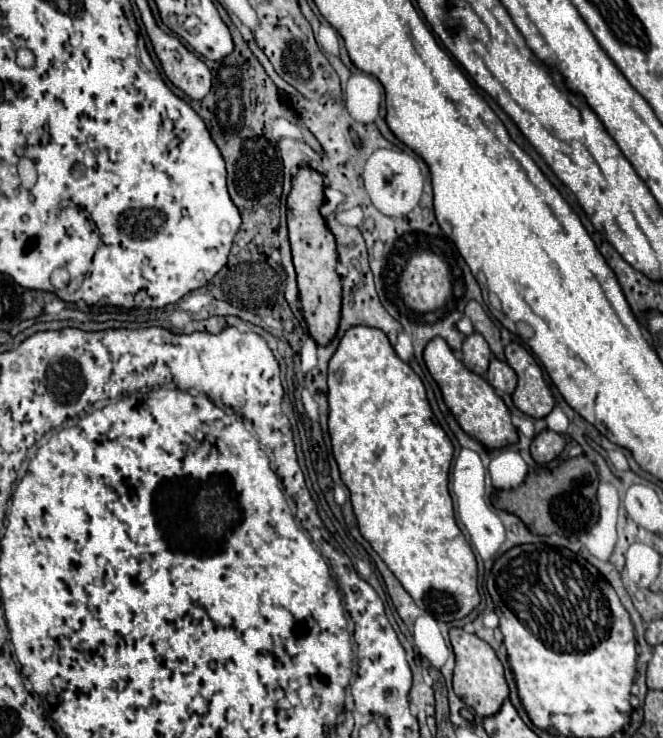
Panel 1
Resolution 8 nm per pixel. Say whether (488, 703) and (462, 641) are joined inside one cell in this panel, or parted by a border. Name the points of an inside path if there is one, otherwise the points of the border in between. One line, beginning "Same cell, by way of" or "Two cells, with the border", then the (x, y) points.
Same cell, by way of (471, 651)

